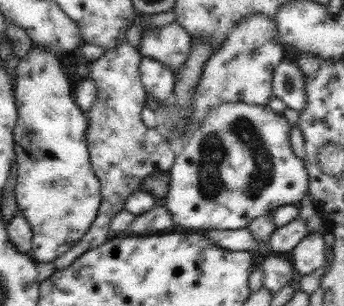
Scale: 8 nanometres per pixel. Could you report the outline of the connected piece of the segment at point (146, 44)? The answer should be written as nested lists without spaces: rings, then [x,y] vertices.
[[[169,24],[159,30],[147,30],[141,38],[141,58],[153,58],[167,66],[175,76],[181,74],[191,52],[191,42],[187,30],[179,24]]]

